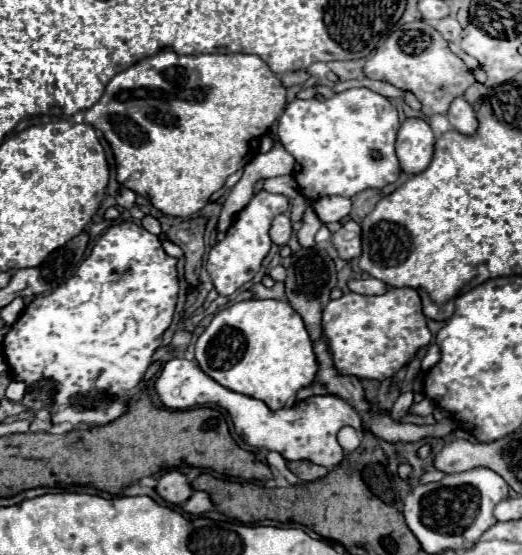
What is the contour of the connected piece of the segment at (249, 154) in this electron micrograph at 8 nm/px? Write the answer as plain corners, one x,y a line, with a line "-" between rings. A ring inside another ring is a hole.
163,50
155,56
149,56
141,62
137,62
137,64
129,66
127,70
115,74
111,78
111,82
107,84
101,100
93,108
85,110
85,122
91,124
93,128
101,130
105,140
111,144
113,154
115,154
115,162
117,162
117,182
121,186
125,186
125,188
137,192
139,196
147,198
163,214
191,218
195,212
199,212
209,202
211,194
215,194
217,190
223,188
225,180
233,172
243,168
247,162
251,162
259,154
261,138
271,130
273,122
285,112
285,106
287,106
285,86
281,84
281,80
271,72
271,68
259,56
249,56
249,54
191,54
191,56
179,56
173,50

